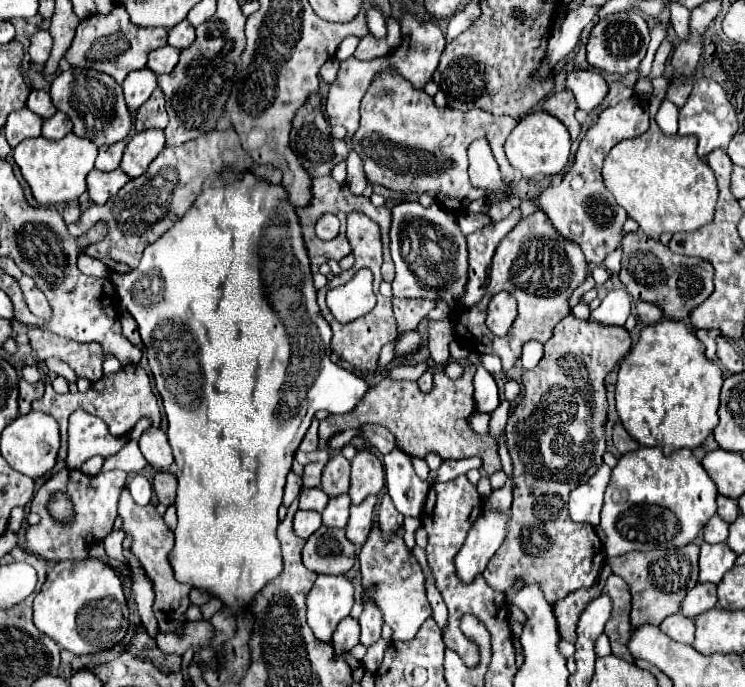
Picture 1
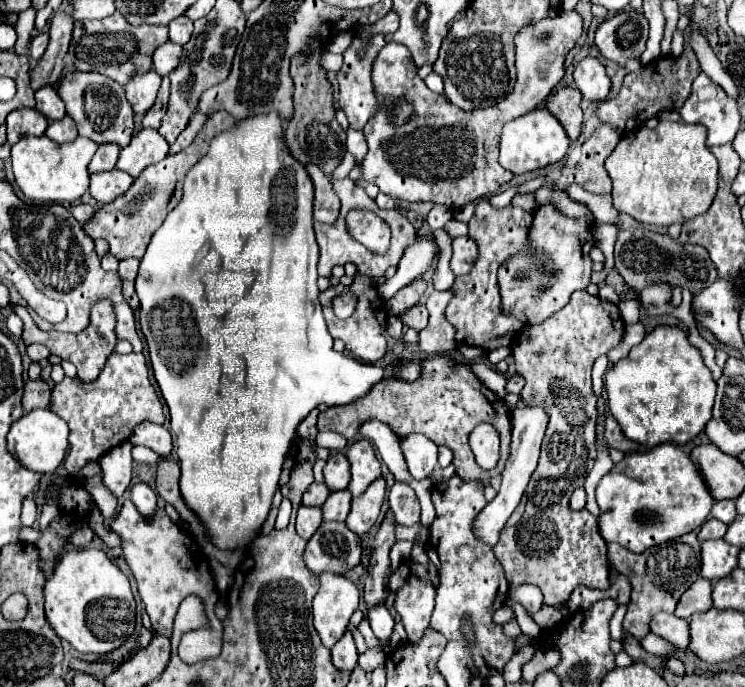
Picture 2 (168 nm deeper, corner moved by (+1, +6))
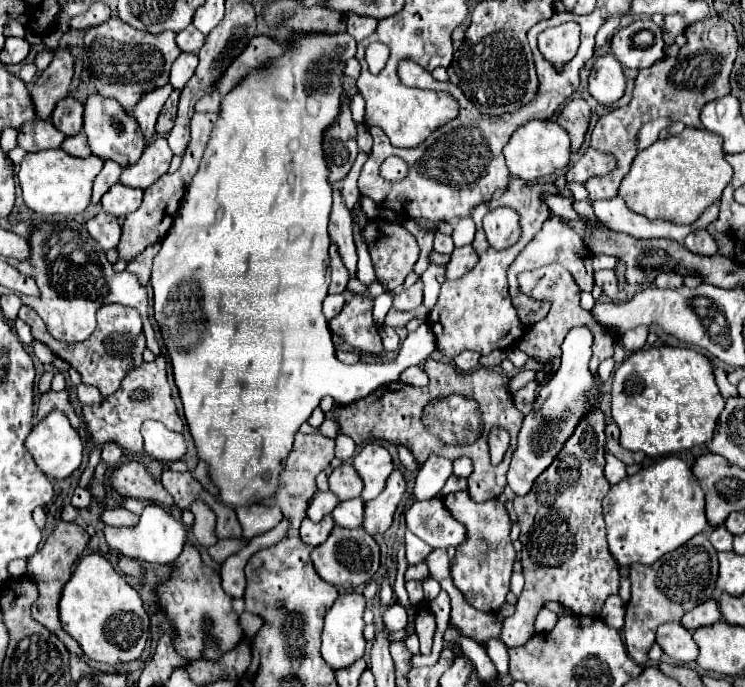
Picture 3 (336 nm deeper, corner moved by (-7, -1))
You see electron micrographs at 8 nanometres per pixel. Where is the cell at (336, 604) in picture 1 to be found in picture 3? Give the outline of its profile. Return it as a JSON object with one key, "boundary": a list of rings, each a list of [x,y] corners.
{"boundary":[[[347,593],[341,595],[333,607],[327,611],[325,615],[325,627],[323,627],[323,641],[321,641],[321,657],[325,659],[325,663],[333,669],[345,669],[351,663],[355,663],[357,659],[363,657],[365,653],[365,637],[363,637],[363,611],[365,611],[365,599],[359,593]]]}

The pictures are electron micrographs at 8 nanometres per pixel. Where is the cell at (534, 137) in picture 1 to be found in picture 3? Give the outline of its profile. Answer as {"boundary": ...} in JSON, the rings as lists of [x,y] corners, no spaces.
{"boundary":[[[529,121],[511,135],[509,143],[503,149],[503,155],[511,175],[527,181],[537,181],[539,177],[547,177],[561,171],[569,163],[569,135],[555,121]]]}

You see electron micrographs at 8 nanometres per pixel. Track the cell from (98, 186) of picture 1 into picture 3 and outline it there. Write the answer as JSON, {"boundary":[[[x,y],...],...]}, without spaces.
{"boundary":[[[117,183],[105,193],[105,197],[101,199],[101,205],[107,213],[111,213],[115,217],[125,217],[131,211],[139,209],[141,199],[143,199],[141,189],[131,189],[131,187],[125,187],[125,185]]]}

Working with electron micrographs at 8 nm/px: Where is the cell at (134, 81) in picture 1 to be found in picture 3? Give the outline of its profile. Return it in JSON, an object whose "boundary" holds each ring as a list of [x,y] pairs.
{"boundary":[[[167,83],[165,87],[159,87],[157,91],[153,91],[149,95],[143,95],[143,99],[137,103],[137,107],[133,111],[133,117],[137,119],[139,129],[145,135],[145,141],[149,141],[155,135],[155,121],[157,121],[159,111],[163,109],[171,91],[173,91],[173,87]]]}

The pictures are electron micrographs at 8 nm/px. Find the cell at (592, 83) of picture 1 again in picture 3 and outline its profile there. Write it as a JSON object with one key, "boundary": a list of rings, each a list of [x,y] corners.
{"boundary":[[[603,55],[595,61],[595,71],[589,77],[589,93],[601,105],[613,105],[625,93],[627,79],[623,75],[621,63],[611,55]]]}

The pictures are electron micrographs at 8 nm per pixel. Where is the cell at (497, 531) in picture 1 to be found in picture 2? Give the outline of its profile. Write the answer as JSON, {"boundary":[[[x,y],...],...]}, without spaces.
{"boundary":[[[517,406],[513,410],[513,436],[511,436],[511,454],[507,458],[507,464],[505,464],[505,470],[501,474],[503,482],[501,482],[501,488],[497,492],[497,496],[487,502],[487,506],[475,516],[473,520],[473,534],[477,536],[477,540],[485,542],[485,544],[491,544],[495,546],[497,540],[499,540],[499,532],[501,528],[505,526],[505,522],[509,520],[509,516],[513,514],[513,510],[517,508],[527,484],[529,484],[529,478],[533,474],[533,470],[537,468],[537,458],[539,458],[539,446],[541,446],[541,438],[545,434],[545,428],[547,428],[547,416],[545,416],[545,410],[535,406],[535,408],[527,408],[527,406]]]}

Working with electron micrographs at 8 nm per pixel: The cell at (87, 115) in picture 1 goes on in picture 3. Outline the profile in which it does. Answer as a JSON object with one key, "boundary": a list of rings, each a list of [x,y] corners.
{"boundary":[[[91,95],[85,103],[83,131],[89,139],[89,147],[91,147],[93,155],[97,155],[101,159],[111,159],[111,161],[119,163],[121,167],[133,165],[145,149],[145,141],[143,141],[141,129],[137,127],[137,121],[131,115],[127,115],[115,99],[103,99],[101,95]]]}

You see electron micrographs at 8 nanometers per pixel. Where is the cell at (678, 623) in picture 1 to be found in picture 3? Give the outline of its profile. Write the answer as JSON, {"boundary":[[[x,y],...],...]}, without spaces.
{"boundary":[[[681,623],[661,625],[657,629],[657,645],[677,663],[691,663],[697,659],[699,653],[691,633]]]}

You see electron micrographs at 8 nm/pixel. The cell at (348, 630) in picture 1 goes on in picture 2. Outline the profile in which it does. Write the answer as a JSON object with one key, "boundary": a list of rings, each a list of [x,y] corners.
{"boundary":[[[351,630],[345,632],[345,636],[331,648],[333,664],[341,670],[353,670],[357,666],[357,650],[351,636]]]}

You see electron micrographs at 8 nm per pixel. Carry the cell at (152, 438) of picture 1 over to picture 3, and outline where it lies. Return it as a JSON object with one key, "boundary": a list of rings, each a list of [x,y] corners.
{"boundary":[[[145,421],[141,427],[141,435],[145,439],[145,453],[159,461],[177,461],[183,459],[187,447],[181,433],[169,431],[163,423]]]}

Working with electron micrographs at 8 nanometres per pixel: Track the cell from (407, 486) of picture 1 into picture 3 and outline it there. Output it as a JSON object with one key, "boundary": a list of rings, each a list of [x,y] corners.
{"boundary":[[[439,499],[419,501],[405,513],[407,529],[421,537],[433,549],[459,547],[467,539],[465,525],[449,515],[449,509]]]}

